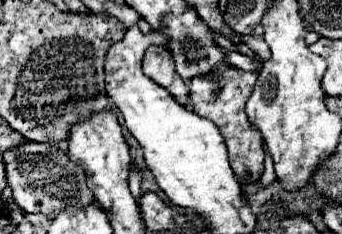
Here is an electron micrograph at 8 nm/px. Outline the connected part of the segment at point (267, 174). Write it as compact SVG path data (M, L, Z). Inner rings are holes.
M263 147L265 149L265 167L263 167L263 173L261 173L261 177L259 177L259 181L261 181L261 185L269 185L273 179L275 179L275 169L273 169L273 161L271 161L271 155L267 153L267 147Z

